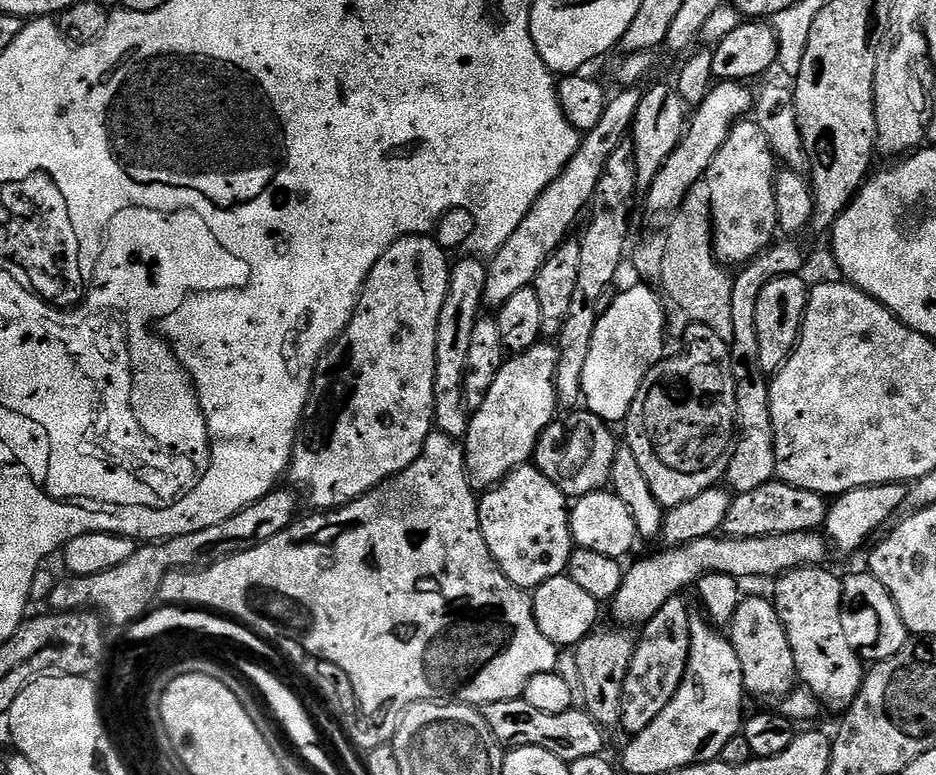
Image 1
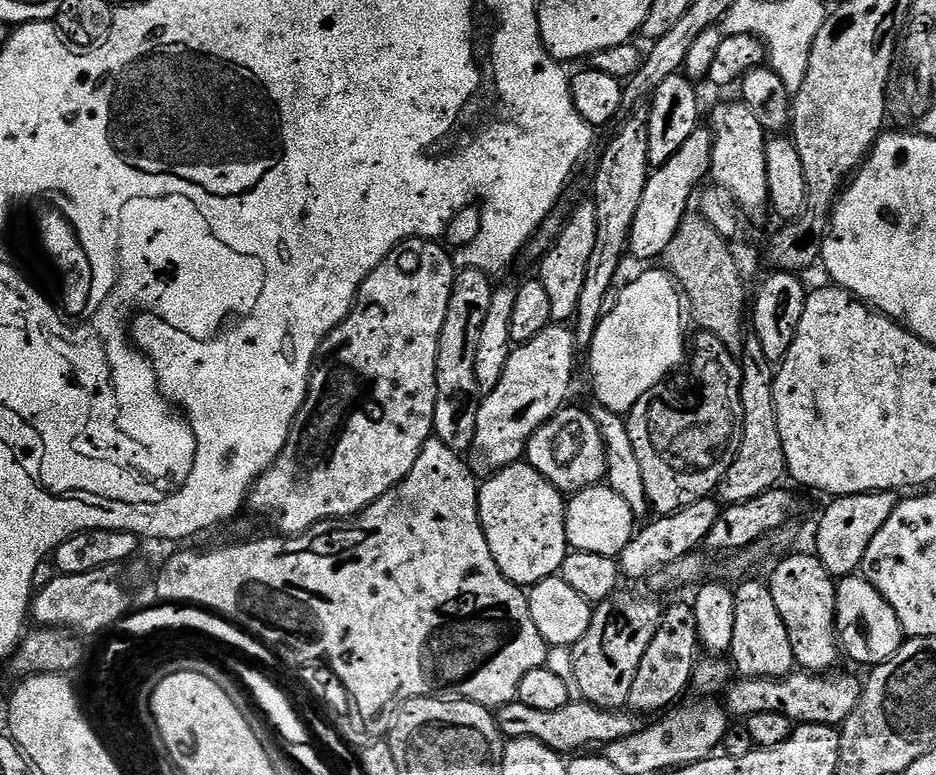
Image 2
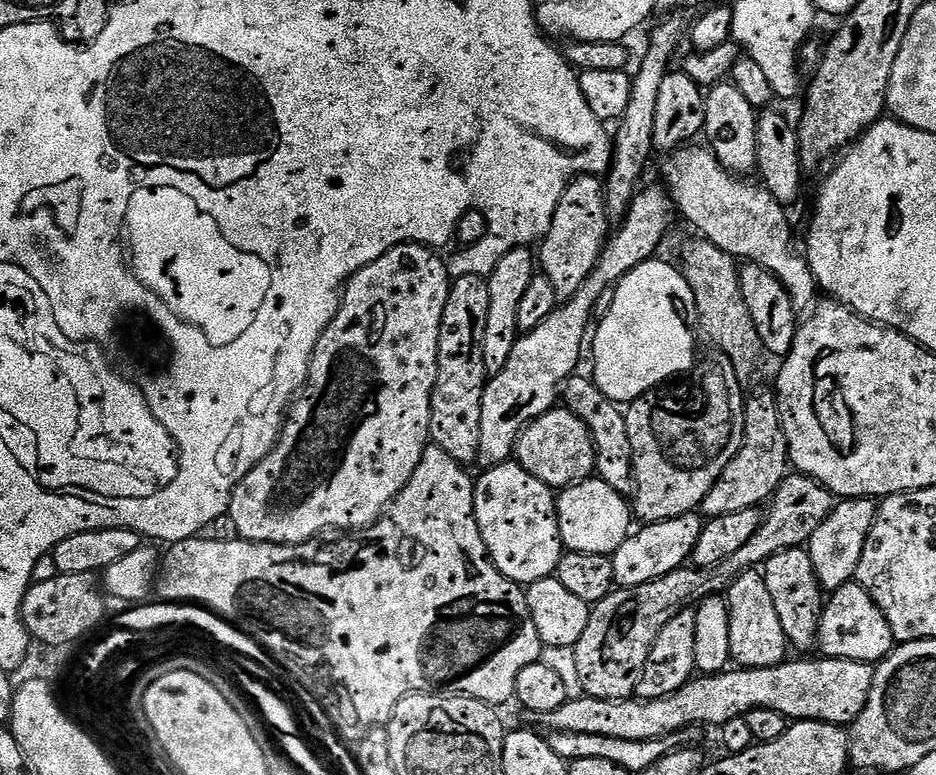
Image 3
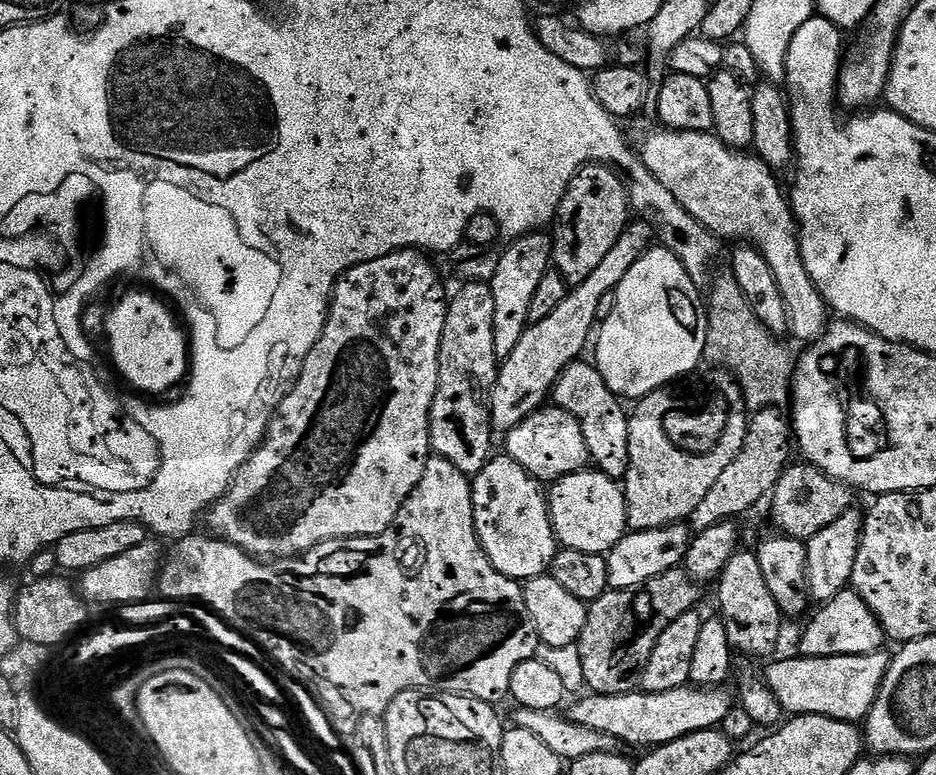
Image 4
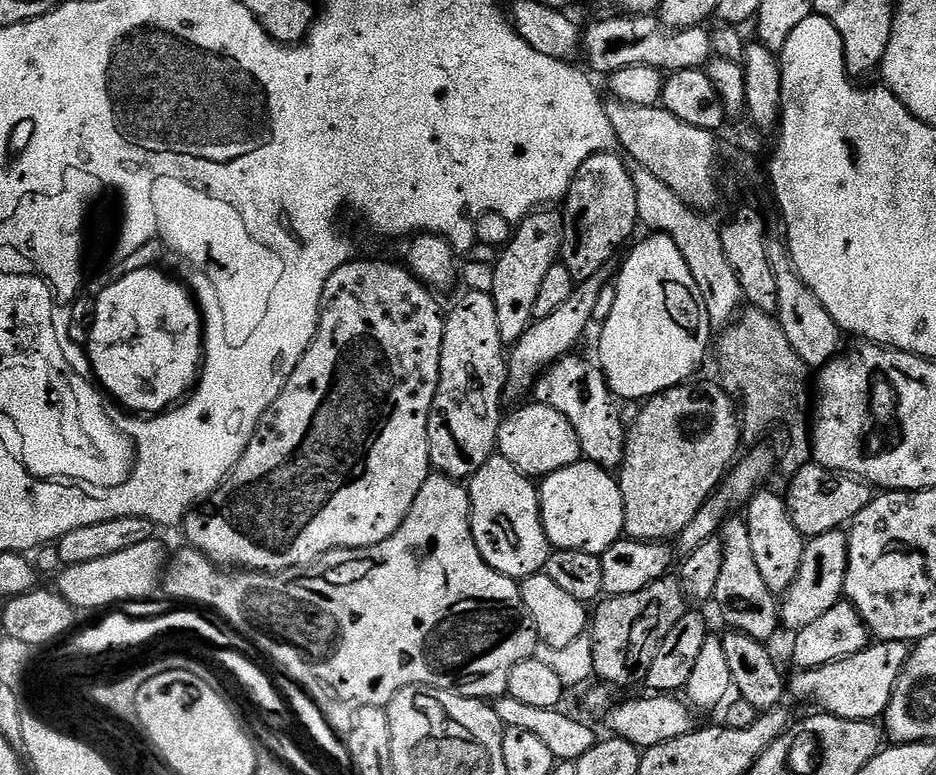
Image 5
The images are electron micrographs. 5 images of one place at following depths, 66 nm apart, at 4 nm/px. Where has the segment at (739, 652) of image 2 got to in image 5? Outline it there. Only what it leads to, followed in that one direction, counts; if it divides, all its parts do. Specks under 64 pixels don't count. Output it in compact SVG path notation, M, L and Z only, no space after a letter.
M733 514L724 521L718 533L718 539L724 544L722 574L718 577L718 586L714 604L720 607L727 627L733 632L741 632L754 640L768 642L775 634L780 623L780 604L777 593L766 586L758 566L754 562L754 550L750 550L750 530L743 515Z

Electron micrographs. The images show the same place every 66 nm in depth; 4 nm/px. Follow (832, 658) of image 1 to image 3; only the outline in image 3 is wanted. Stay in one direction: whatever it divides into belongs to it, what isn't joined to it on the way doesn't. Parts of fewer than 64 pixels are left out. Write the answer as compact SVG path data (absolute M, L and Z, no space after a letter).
M807 547L791 548L774 554L762 566L762 575L766 582L766 590L770 590L770 598L774 598L774 610L778 610L778 618L782 622L782 630L786 630L786 638L797 653L804 654L807 648L815 649L818 641L816 631L820 629L820 613L826 603L822 595L820 581L816 579L816 571Z

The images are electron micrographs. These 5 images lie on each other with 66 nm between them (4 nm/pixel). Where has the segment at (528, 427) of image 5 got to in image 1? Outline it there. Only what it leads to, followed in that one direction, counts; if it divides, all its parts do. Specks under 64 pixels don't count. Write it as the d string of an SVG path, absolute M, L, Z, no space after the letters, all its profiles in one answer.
M572 410L567 413L572 429L564 440L564 428L560 422L548 425L546 431L538 438L534 453L535 467L540 469L554 486L564 491L569 498L579 498L609 487L614 466L614 454L618 441L612 437L613 429L599 420L593 412Z

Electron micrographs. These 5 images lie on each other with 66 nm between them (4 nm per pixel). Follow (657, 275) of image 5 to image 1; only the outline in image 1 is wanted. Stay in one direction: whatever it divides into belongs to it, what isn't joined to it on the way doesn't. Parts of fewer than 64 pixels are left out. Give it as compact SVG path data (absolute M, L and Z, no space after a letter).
M636 282L633 288L628 288L625 292L617 291L613 305L600 314L594 326L594 342L590 342L590 355L586 358L586 366L582 366L582 404L587 411L593 412L609 426L616 426L619 420L620 423L627 421L630 406L648 376L648 371L665 359L663 303L665 301L657 289Z

